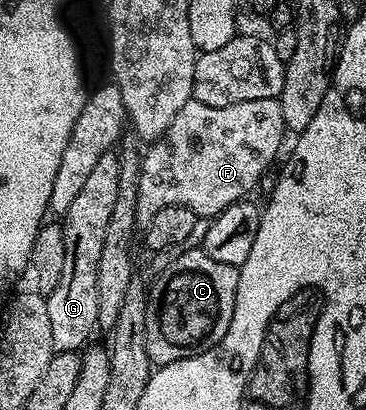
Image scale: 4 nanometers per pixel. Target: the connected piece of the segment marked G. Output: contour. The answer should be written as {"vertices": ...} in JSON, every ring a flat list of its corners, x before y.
{"vertices":[[114,152,101,155,101,159,89,174,89,180,82,185,80,193,69,203,69,211,62,214,61,224,65,235,65,267,61,280,53,291,46,294,49,307,49,331,53,331,53,347,61,353,79,351,88,344,91,332,99,324,99,300,97,299,97,263,101,263,101,247,105,247,105,235,109,231,109,219,113,219,113,203,117,203,117,179,119,159]]}

